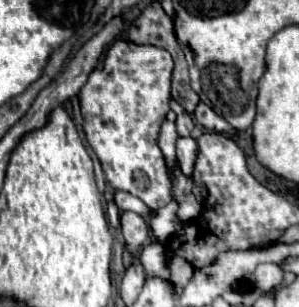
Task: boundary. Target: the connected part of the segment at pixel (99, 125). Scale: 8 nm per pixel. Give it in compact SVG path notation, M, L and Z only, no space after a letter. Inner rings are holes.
M119 39L107 49L103 67L89 75L79 99L85 119L83 129L103 165L105 179L115 189L139 197L151 209L165 207L171 200L178 202L178 217L188 221L197 217L202 207L192 193L194 182L179 169L167 173L163 153L157 147L159 127L169 111L171 71L173 59L167 51Z

